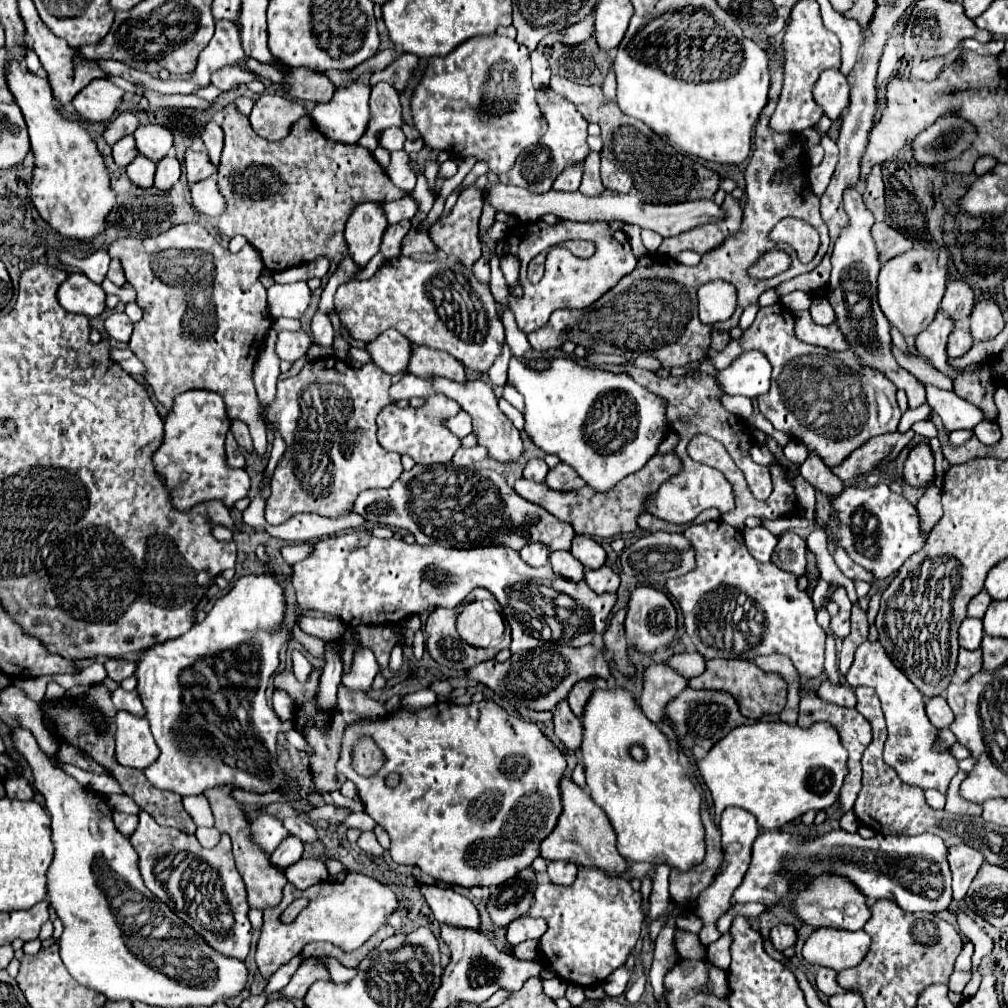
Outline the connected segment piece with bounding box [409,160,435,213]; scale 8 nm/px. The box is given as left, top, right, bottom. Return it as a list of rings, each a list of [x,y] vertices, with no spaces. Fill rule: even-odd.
[[[411,160],[409,161],[409,165],[417,175],[417,182],[412,192],[412,196],[416,202],[418,202],[419,211],[428,213],[433,207],[435,197],[430,190],[429,184],[423,175],[422,170]]]

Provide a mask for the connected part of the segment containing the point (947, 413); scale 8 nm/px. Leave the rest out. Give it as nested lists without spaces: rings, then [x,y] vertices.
[[[924,384],[928,406],[942,418],[948,430],[972,430],[984,416],[970,402],[962,400],[954,391],[940,390],[932,384]]]

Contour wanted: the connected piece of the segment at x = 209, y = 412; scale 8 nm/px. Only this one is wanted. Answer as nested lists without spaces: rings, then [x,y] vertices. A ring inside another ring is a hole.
[[[188,390],[176,396],[174,408],[166,414],[164,418],[166,432],[160,448],[154,452],[154,468],[158,476],[164,480],[166,490],[170,490],[170,502],[178,512],[188,512],[190,508],[202,504],[202,502],[212,502],[220,500],[224,502],[226,508],[234,508],[234,504],[242,498],[248,496],[250,492],[250,476],[246,470],[236,470],[230,468],[226,462],[226,448],[224,440],[230,430],[230,418],[226,416],[226,406],[224,400],[218,392],[210,390]]]

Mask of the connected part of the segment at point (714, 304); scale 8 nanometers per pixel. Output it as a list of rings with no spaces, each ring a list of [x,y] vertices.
[[[714,280],[698,290],[700,320],[704,324],[716,324],[728,320],[736,310],[736,290],[730,282]]]

